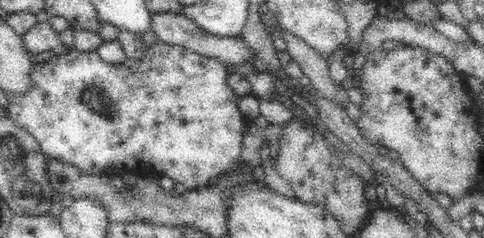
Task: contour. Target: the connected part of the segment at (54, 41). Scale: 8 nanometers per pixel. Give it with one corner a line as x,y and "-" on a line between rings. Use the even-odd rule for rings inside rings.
38,22
21,36
26,52
31,57
42,52
64,54
70,50
60,41
59,33
48,22

